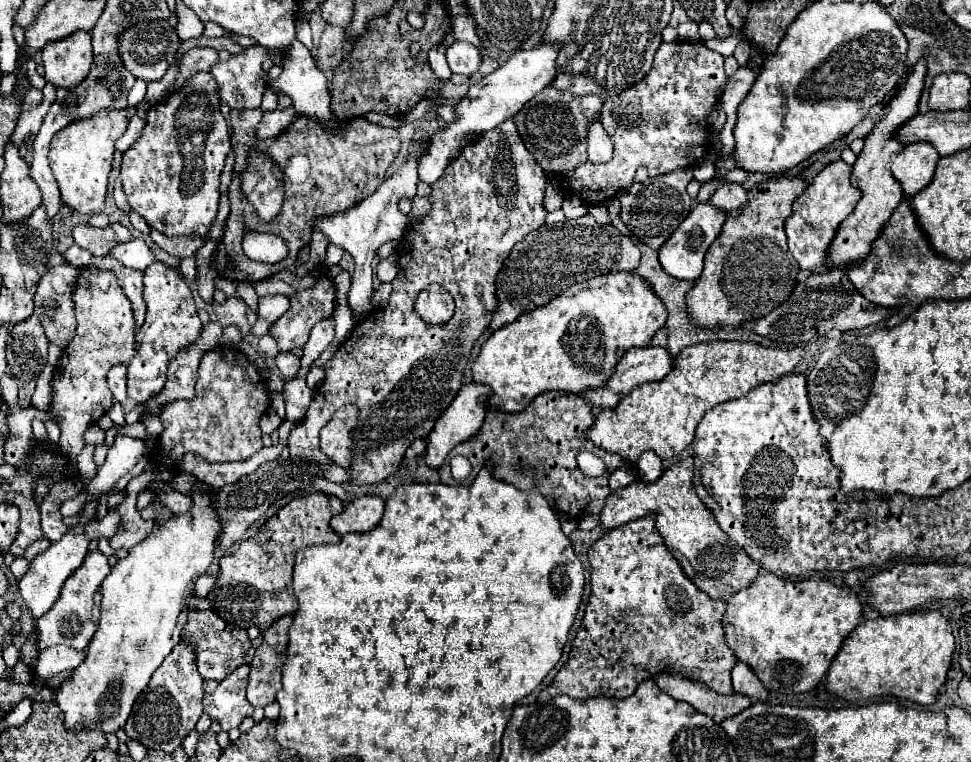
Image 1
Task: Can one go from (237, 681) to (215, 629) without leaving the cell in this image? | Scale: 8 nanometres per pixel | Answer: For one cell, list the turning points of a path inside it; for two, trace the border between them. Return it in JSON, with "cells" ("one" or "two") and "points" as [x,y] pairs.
{"cells":"two","points":[[218,682],[224,681],[225,677],[231,675],[231,673],[233,673],[235,669],[240,668],[241,665],[251,664]]}

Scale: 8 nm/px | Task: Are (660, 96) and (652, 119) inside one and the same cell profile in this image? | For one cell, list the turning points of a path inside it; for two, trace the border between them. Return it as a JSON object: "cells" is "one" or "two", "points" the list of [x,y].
{"cells":"one","points":[[661,110]]}

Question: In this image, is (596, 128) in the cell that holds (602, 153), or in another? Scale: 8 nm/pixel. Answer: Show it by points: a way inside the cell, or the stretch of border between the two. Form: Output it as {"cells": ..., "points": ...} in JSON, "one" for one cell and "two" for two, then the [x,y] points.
{"cells":"one","points":[[598,141]]}

